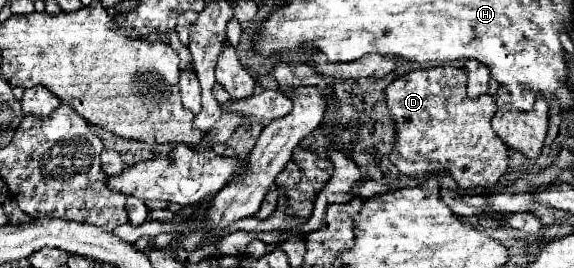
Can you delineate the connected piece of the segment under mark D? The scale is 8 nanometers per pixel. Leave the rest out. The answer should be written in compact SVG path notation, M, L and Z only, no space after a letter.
M432 67L432 69L410 71L404 77L394 79L384 89L390 117L396 125L396 143L390 151L390 161L398 167L402 175L425 177L433 172L433 165L440 165L444 171L448 171L450 177L454 177L460 189L472 189L472 187L490 189L502 177L508 165L508 147L490 127L490 121L496 113L494 101L490 95L480 95L478 99L470 99L466 86L467 75L464 69Z

